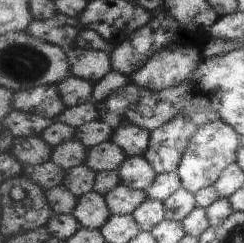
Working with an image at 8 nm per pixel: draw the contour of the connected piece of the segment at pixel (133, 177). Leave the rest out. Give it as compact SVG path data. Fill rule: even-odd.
M145 156L128 158L120 168L121 184L133 190L149 192L158 181L158 172Z

